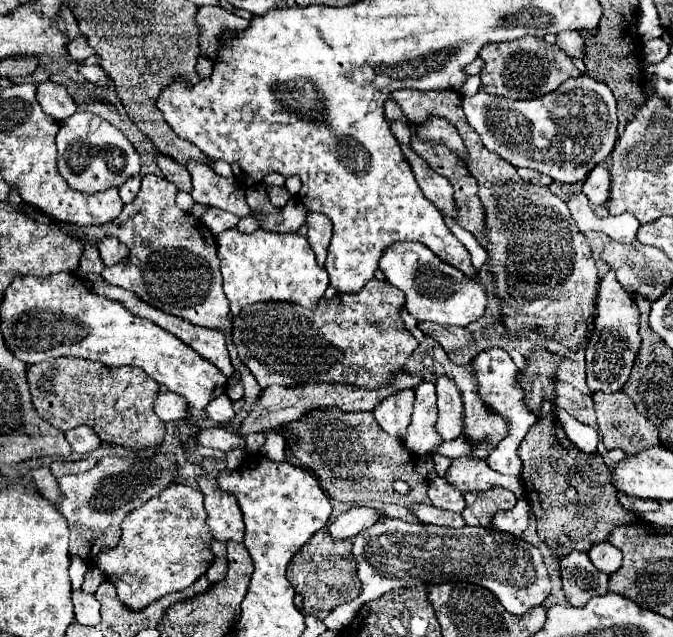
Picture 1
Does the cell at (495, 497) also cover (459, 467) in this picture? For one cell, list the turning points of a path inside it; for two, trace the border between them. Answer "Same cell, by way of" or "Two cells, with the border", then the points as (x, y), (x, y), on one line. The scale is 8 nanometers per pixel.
Two cells, with the border (463, 493), (500, 487), (513, 492), (518, 499)

